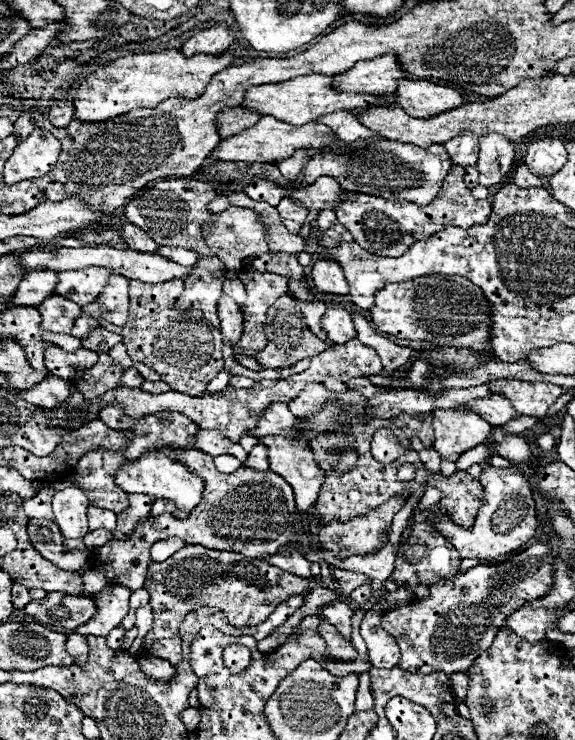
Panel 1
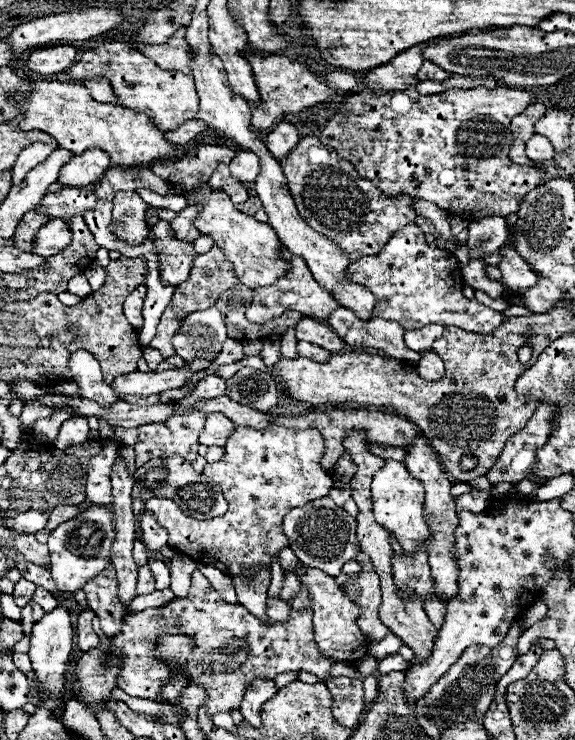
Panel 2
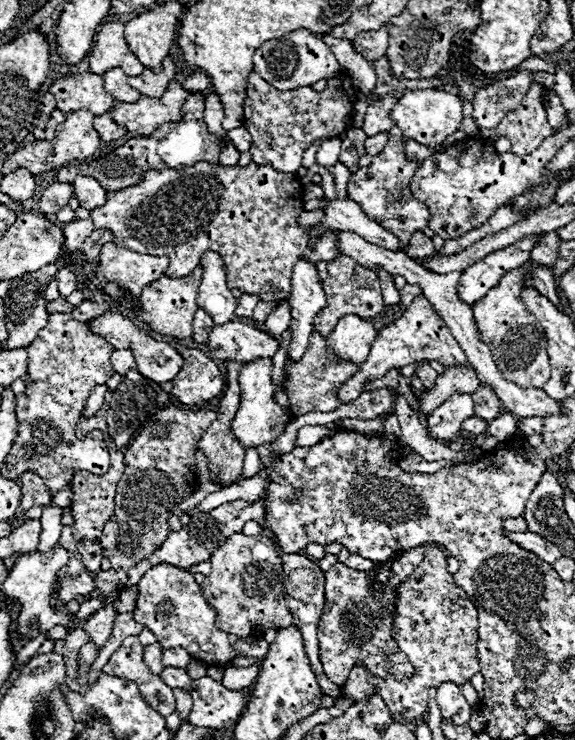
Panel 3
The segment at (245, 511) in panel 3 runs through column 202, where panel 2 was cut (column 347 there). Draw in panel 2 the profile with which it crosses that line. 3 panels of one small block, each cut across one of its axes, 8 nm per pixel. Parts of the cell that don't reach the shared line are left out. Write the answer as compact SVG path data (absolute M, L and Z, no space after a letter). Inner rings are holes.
M328 496L286 514L284 534L288 536L290 548L302 564L318 568L328 576L338 576L342 564L354 560L356 552L360 550L360 542L356 538L356 520L342 508L338 508Z

